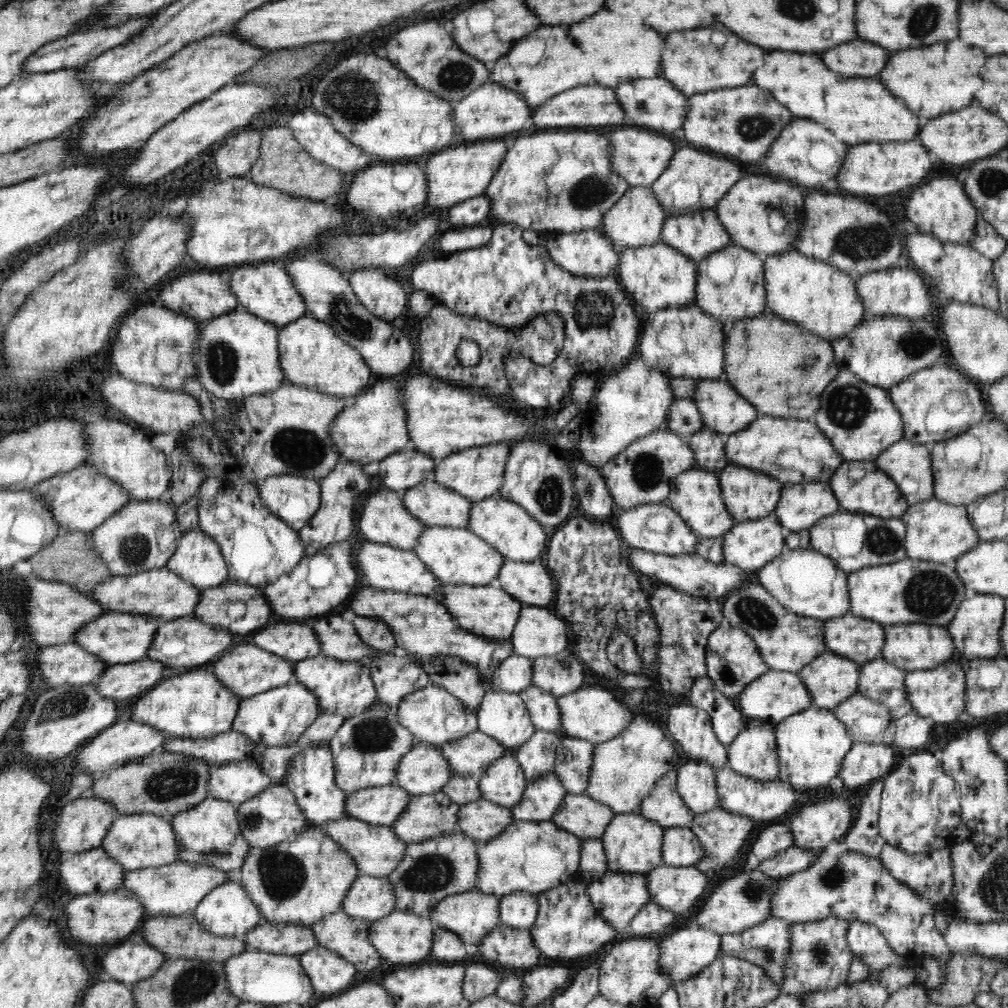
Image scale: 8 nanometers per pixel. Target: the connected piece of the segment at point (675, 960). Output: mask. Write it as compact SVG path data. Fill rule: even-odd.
M698 924L670 934L660 942L659 968L672 984L688 980L720 956L721 935Z

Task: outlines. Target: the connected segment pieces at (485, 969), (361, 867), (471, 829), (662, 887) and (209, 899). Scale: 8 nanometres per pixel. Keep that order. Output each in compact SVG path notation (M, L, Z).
M473 963L466 966L463 978L463 995L472 1003L485 996L495 994L502 980L500 970L486 963Z
M348 817L334 822L325 822L318 825L332 841L336 842L346 851L355 862L359 875L368 875L376 878L387 877L403 859L406 843L400 841L394 833L392 826L375 826Z
M483 798L460 805L457 816L458 831L479 843L494 840L513 822L512 810Z
M663 864L653 868L650 872L647 872L647 894L652 899L650 903L675 914L687 912L702 900L702 896L704 896L704 892L708 888L706 875L706 873L700 872L695 866L671 867Z
M225 882L218 885L214 890L204 895L200 904L192 915L201 924L204 930L215 934L216 936L244 936L249 930L263 921L260 911L254 905L252 898L248 896L241 883L234 884Z

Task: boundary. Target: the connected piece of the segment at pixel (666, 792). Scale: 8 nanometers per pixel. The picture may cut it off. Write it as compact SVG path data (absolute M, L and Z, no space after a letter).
M676 770L666 772L638 811L642 817L656 822L664 830L676 827L692 828L692 819L695 818L692 809L688 809L688 805L684 805L684 801L680 799L676 778Z

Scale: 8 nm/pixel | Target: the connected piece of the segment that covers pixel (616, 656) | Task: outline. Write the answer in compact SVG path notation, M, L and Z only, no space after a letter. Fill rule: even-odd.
M614 630L608 644L608 660L620 670L642 674L642 659L636 652L636 642L622 630Z

